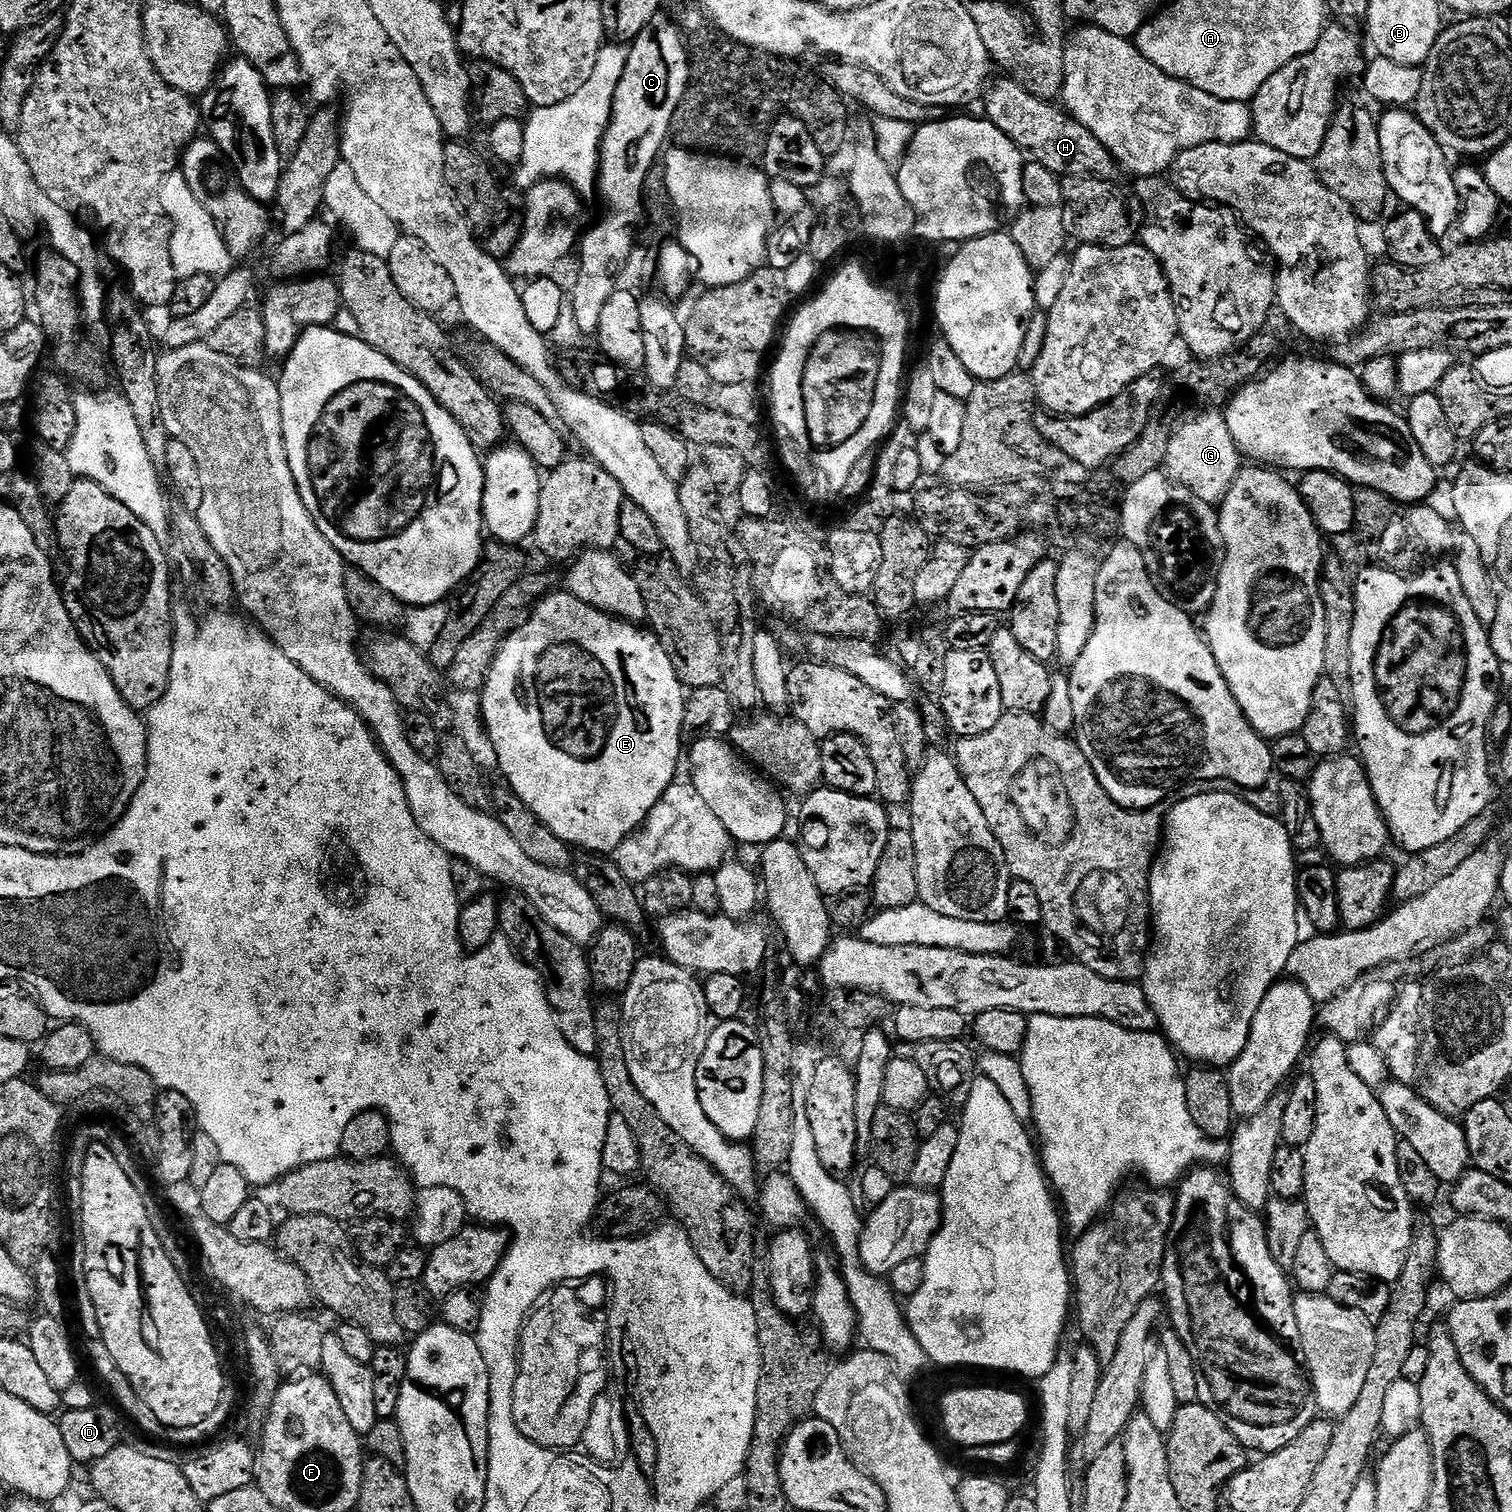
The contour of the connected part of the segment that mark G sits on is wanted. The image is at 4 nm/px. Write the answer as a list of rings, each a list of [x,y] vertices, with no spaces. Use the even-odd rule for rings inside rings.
[[[1218,410],[1203,412],[1205,413],[1181,427],[1179,425],[1173,431],[1162,468],[1172,483],[1190,490],[1202,501],[1216,504],[1223,499],[1229,486],[1236,480],[1242,467],[1242,457],[1230,437],[1223,413]]]

